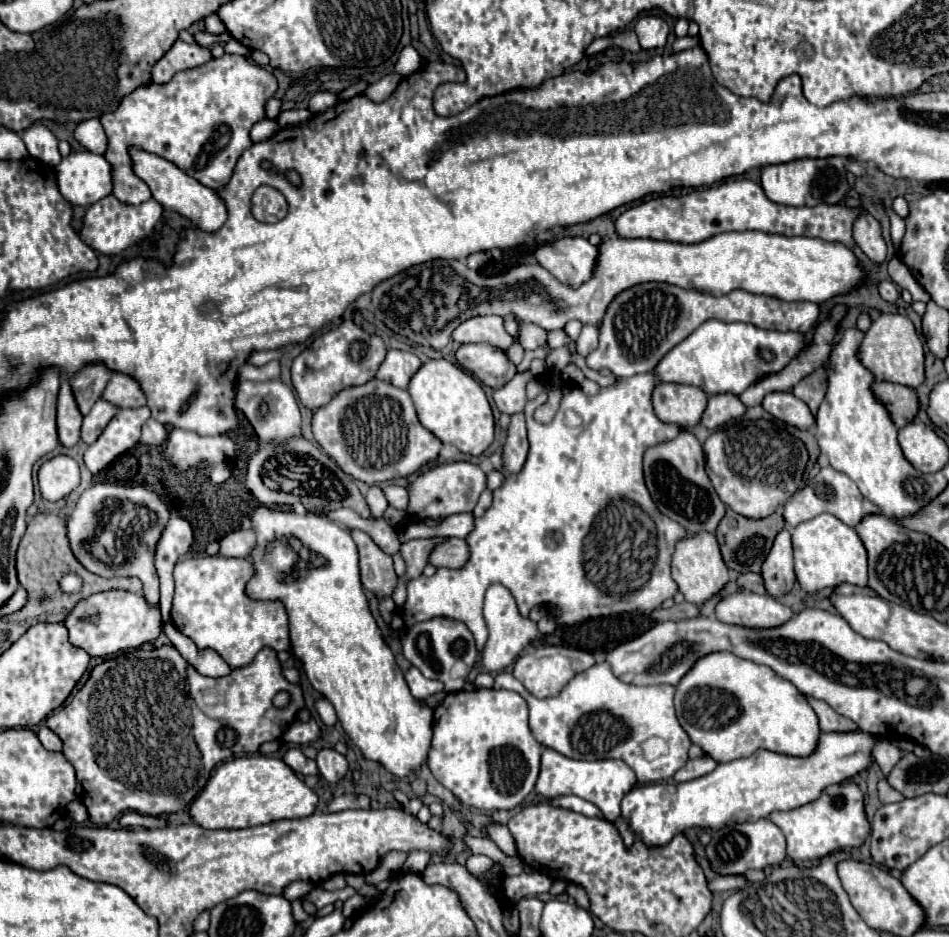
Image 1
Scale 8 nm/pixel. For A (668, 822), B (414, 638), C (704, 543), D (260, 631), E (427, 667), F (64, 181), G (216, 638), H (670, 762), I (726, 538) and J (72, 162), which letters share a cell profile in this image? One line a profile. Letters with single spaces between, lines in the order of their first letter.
A
B E
C
D G
F J
H
I

